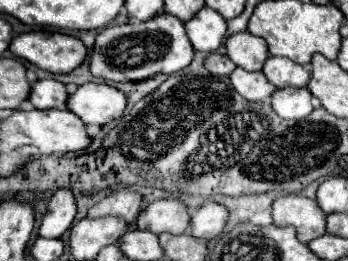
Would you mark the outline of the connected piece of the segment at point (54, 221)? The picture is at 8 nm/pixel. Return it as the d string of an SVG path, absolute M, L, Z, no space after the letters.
M56 190L48 202L48 212L42 218L38 236L60 238L72 224L76 216L76 202L70 190Z

